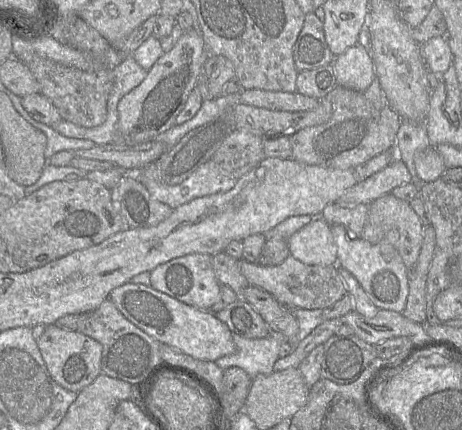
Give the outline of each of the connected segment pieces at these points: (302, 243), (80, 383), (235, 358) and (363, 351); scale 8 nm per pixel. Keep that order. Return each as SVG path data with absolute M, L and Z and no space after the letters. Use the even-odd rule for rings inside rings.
M313 217L311 222L287 240L290 254L300 262L313 266L337 265L337 246L331 226L322 217Z
M46 325L37 344L50 377L66 390L78 393L101 374L102 345L78 331Z
M232 332L232 339L236 346L235 353L217 359L216 364L223 371L239 367L254 379L258 375L274 372L280 344L286 337L283 334L269 333L264 338L248 339Z
M354 334L333 335L324 343L320 376L338 384L351 383L377 356L374 345Z

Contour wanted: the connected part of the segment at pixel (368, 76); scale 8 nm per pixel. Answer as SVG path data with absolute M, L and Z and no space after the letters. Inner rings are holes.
M356 44L336 56L333 68L337 85L364 92L376 77L368 47Z

